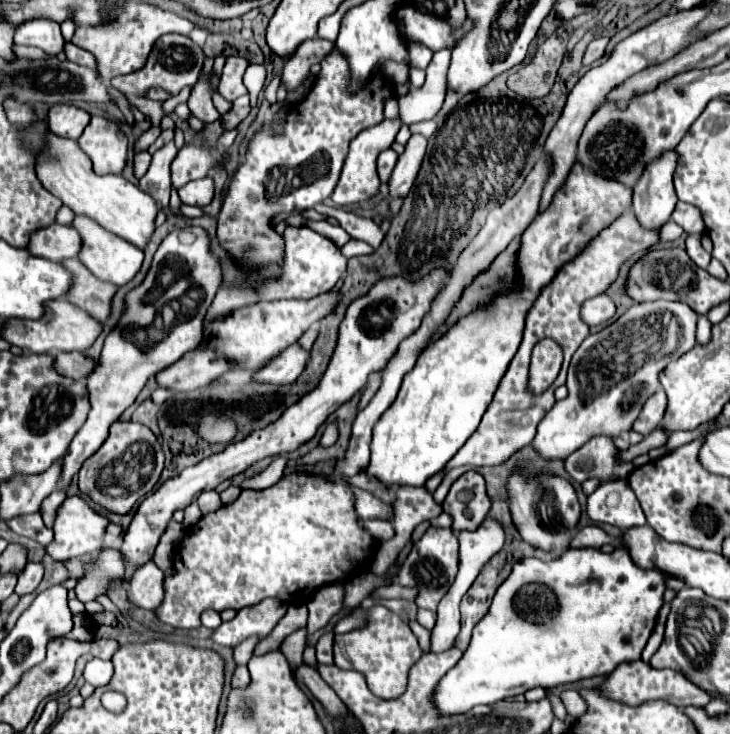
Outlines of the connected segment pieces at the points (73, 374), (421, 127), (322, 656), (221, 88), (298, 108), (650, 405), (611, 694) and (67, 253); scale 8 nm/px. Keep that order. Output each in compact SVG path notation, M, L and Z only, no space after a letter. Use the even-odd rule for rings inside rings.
M62 352L56 354L56 370L66 378L86 378L98 366L96 360L86 356L84 352Z
M434 120L416 123L409 126L409 128L412 134L422 134L426 138L431 137L438 130L437 123Z
M328 632L316 644L316 658L322 664L332 664L332 638L334 638L334 634Z
M230 56L226 58L225 65L219 81L218 92L228 102L234 102L238 96L248 94L242 76L248 68L248 60L242 56Z
M336 46L322 58L320 66L308 96L286 112L280 134L276 132L276 122L256 130L246 148L244 162L230 182L218 214L218 240L242 266L252 268L266 262L282 262L282 236L274 232L270 218L280 212L314 208L314 204L330 198L338 184L350 140L382 122L384 104L394 96L394 86L382 70L362 82L358 92L348 92L350 66Z
M658 390L654 396L650 396L646 400L646 406L642 408L642 414L638 416L638 420L634 422L634 430L640 434L650 434L652 430L656 430L662 422L662 416L666 412L666 394L664 390Z
M642 660L626 662L626 664L618 666L606 678L606 682L600 684L600 690L608 698L614 698L618 702L626 702L630 706L638 706L644 700L664 700L664 702L670 702L678 708L684 708L684 706L706 706L712 700L712 696L706 690L694 686L694 682L684 678L682 672L670 670L670 668L660 668L658 670L658 668L652 668L650 664L646 664Z
M54 224L42 230L34 230L26 244L26 250L38 258L46 258L52 262L60 262L66 258L74 258L80 250L78 232L70 226Z

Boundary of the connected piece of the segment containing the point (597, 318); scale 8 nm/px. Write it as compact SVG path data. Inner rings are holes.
M600 294L600 296L596 296L596 298L590 298L590 300L586 300L584 304L582 304L582 320L590 326L590 328L594 328L594 326L600 326L602 322L606 322L606 320L610 320L612 316L614 316L614 312L616 312L616 306L614 306L614 302L606 296L606 294Z

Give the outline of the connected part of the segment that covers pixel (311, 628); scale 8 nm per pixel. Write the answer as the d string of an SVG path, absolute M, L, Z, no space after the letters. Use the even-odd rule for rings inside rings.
M330 584L318 590L310 600L308 600L308 624L306 632L312 634L320 628L324 628L334 614L340 612L344 602L344 584Z

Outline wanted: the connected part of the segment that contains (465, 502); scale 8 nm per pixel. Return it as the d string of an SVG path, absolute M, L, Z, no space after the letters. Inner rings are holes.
M474 470L464 472L450 486L442 508L452 516L452 530L474 530L480 526L490 508L484 478Z

